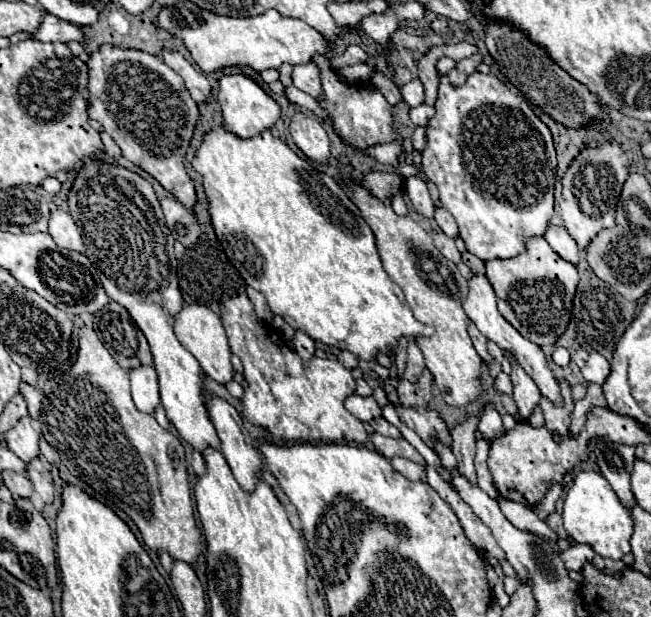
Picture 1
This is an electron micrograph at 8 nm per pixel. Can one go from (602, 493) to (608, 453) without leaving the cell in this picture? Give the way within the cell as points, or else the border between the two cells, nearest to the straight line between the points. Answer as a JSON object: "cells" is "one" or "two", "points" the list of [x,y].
{"cells":"two","points":[[600,471],[600,474],[610,483],[610,488],[618,496],[618,500],[626,508],[631,509]]}

